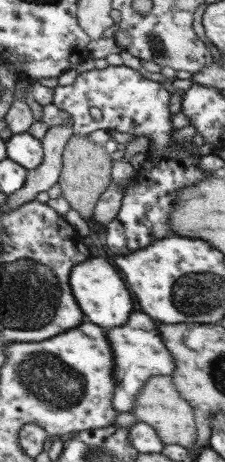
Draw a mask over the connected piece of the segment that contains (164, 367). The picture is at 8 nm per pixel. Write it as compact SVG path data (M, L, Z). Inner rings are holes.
M134 312L126 326L118 326L106 334L110 334L110 342L114 346L114 410L118 413L126 412L133 408L135 394L141 392L141 388L148 382L148 376L169 376L173 372L174 358L160 342L156 324L142 312Z

